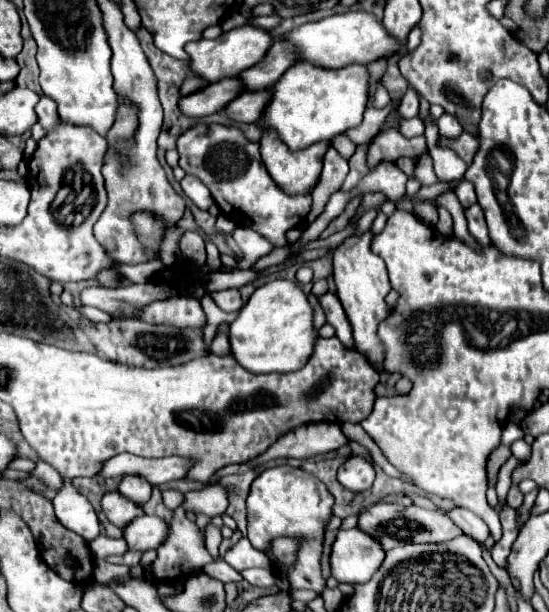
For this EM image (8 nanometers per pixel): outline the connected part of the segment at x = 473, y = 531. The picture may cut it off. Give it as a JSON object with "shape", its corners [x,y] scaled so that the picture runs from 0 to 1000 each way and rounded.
{"shape":[[[831,827],[831,830],[816,833],[812,840],[816,840],[816,846],[820,846],[845,873],[852,873],[856,879],[863,879],[867,886],[882,886],[882,882],[889,879],[889,873],[893,873],[889,859],[885,859],[863,837],[856,837],[852,830]]]}

